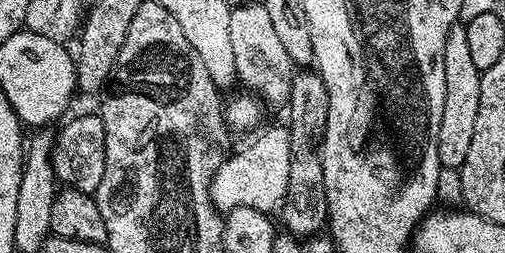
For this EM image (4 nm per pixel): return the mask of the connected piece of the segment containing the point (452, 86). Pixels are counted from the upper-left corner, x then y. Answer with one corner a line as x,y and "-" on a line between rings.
457,23
449,29
449,35
445,35
445,108
441,111
441,127
437,131
437,155
439,164
444,170
458,171
463,168
465,155
469,155
469,146
473,144
473,130
477,123
477,107
481,107
481,79
483,74
473,63
469,42
465,31
466,24

